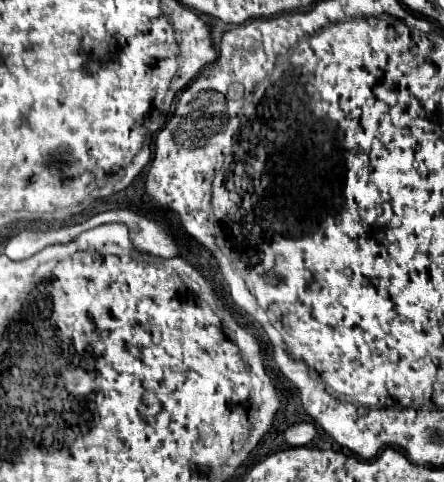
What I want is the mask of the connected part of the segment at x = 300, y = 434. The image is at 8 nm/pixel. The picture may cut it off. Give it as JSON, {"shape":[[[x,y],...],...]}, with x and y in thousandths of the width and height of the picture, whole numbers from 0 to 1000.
{"shape":[[[662,878],[640,894],[640,915],[653,927],[680,927],[680,923],[694,923],[707,911],[707,902],[712,902],[712,890],[703,878]]]}

